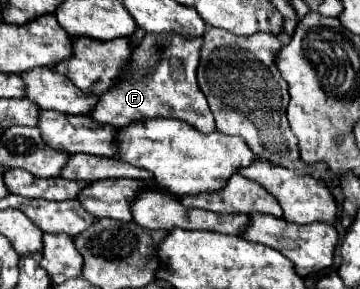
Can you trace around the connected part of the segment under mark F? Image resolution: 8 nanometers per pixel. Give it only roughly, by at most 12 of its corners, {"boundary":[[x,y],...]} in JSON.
{"boundary":[[150,33],[96,95],[94,121],[166,117],[202,133],[214,117],[196,83],[202,37]]}

